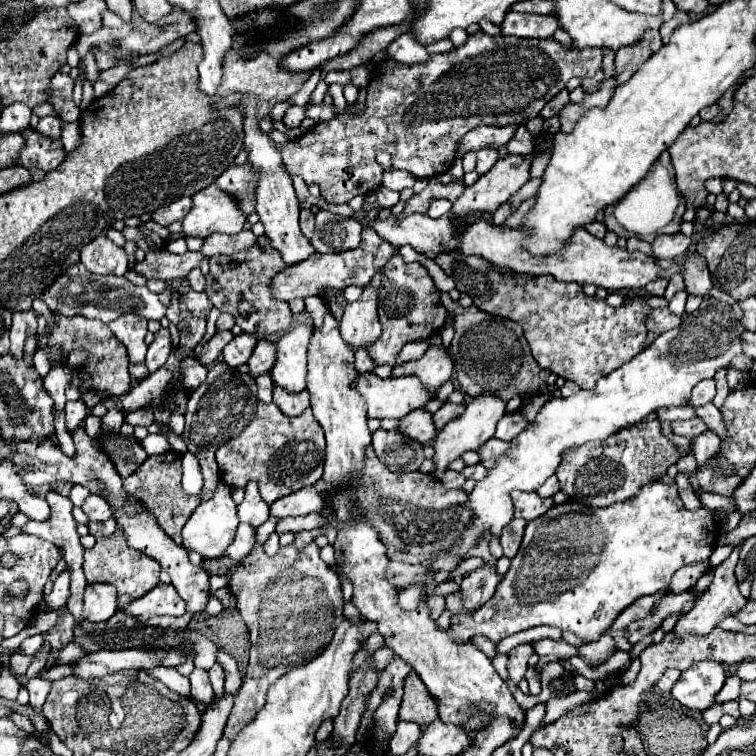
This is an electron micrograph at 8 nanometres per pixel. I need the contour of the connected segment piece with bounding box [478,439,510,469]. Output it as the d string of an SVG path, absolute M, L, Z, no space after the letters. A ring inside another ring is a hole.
M490 439L486 441L478 451L482 455L482 465L484 467L494 467L494 461L500 459L502 455L506 455L506 451L510 449L510 443L508 441L500 441L500 439Z

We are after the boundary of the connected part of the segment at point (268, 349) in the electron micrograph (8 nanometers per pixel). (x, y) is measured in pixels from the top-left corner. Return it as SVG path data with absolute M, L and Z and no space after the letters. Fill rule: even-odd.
M260 339L260 341L256 343L256 349L254 349L252 357L250 357L248 363L246 363L250 377L256 379L258 375L268 373L270 367L272 367L272 363L274 363L274 357L276 357L276 347L274 347L274 343Z

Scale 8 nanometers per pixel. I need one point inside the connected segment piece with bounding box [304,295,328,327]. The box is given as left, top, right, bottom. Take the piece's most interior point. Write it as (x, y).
(314, 304)

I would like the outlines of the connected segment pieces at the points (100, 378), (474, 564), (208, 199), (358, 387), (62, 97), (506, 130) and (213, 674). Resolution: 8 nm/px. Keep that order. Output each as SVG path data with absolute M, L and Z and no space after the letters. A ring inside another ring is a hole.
M56 315L56 323L58 323L58 327L50 335L50 347L56 355L60 355L60 347L64 347L68 353L82 347L88 351L86 369L94 375L94 389L96 391L106 391L106 393L116 395L116 397L126 395L130 391L132 377L128 373L126 347L122 347L122 343L118 343L118 339L114 339L114 335L108 327L102 327L102 323L90 321L82 315L74 315L74 317Z
M470 557L462 561L457 568L451 573L449 580L453 580L455 575L466 574L482 565L484 561L479 557Z
M210 185L192 197L194 207L182 219L182 237L206 239L212 233L234 235L244 229L246 215L236 207L234 199Z
M360 373L350 387L366 399L370 419L402 419L432 399L416 377L380 379L374 373Z
M56 73L52 77L50 103L56 107L58 117L68 123L78 121L80 117L80 109L72 103L72 87L74 87L74 79L68 73Z
M520 123L514 127L476 127L468 135L462 137L462 143L458 145L458 157L468 153L468 151L478 151L478 147L500 147L506 145Z
M216 663L216 665L208 671L208 675L210 675L210 683L212 683L212 689L214 689L216 697L220 697L220 695L224 693L224 671L222 671L222 667Z

